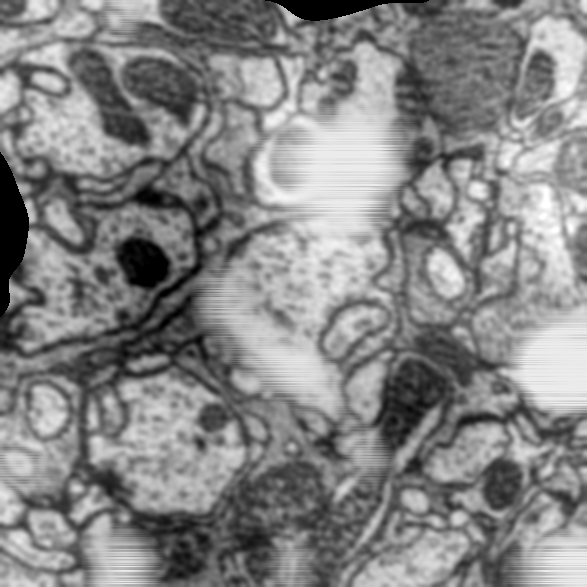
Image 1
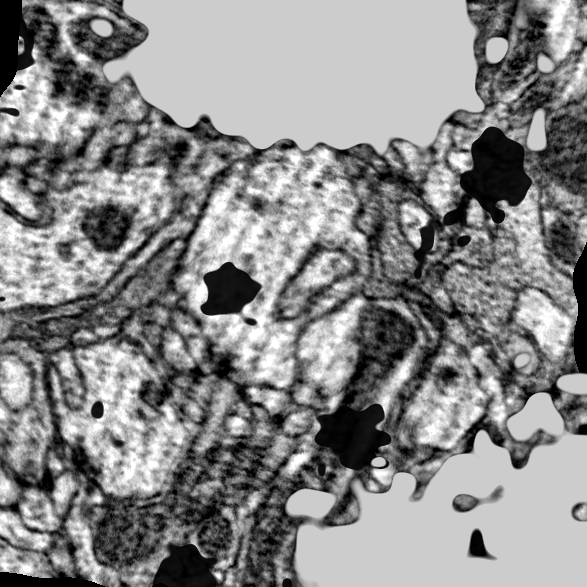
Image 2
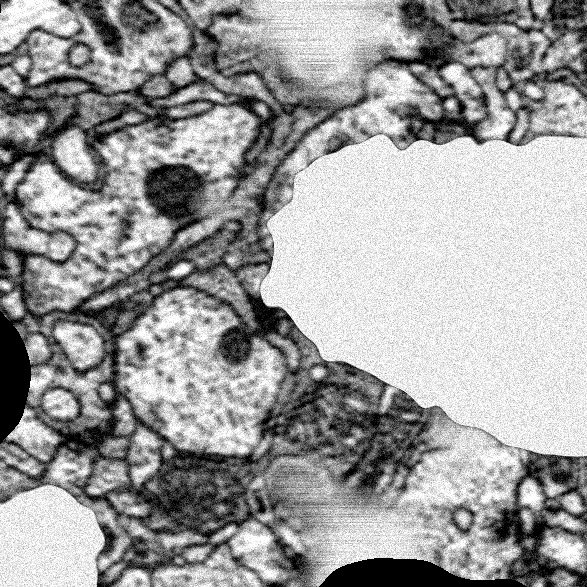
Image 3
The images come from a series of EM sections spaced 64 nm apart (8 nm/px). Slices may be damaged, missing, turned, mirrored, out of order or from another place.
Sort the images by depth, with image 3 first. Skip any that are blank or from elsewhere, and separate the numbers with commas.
3, 1, 2

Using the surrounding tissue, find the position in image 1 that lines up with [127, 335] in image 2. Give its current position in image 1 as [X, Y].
[181, 369]

